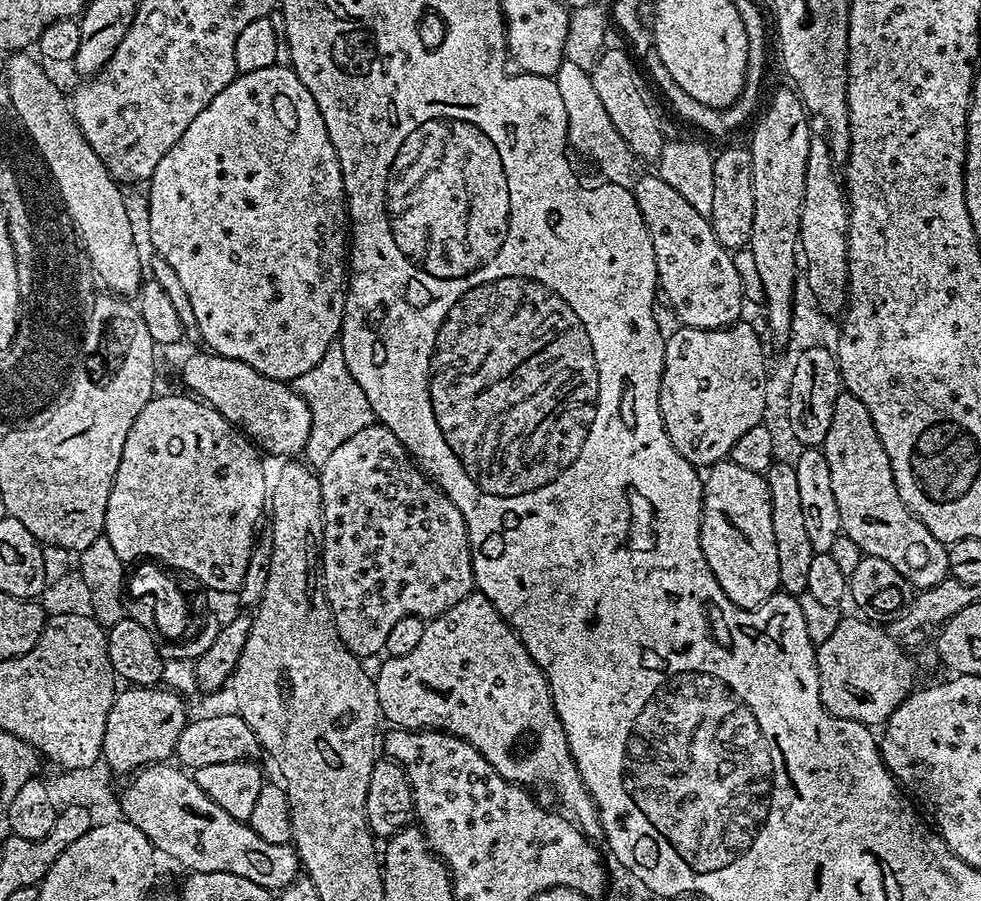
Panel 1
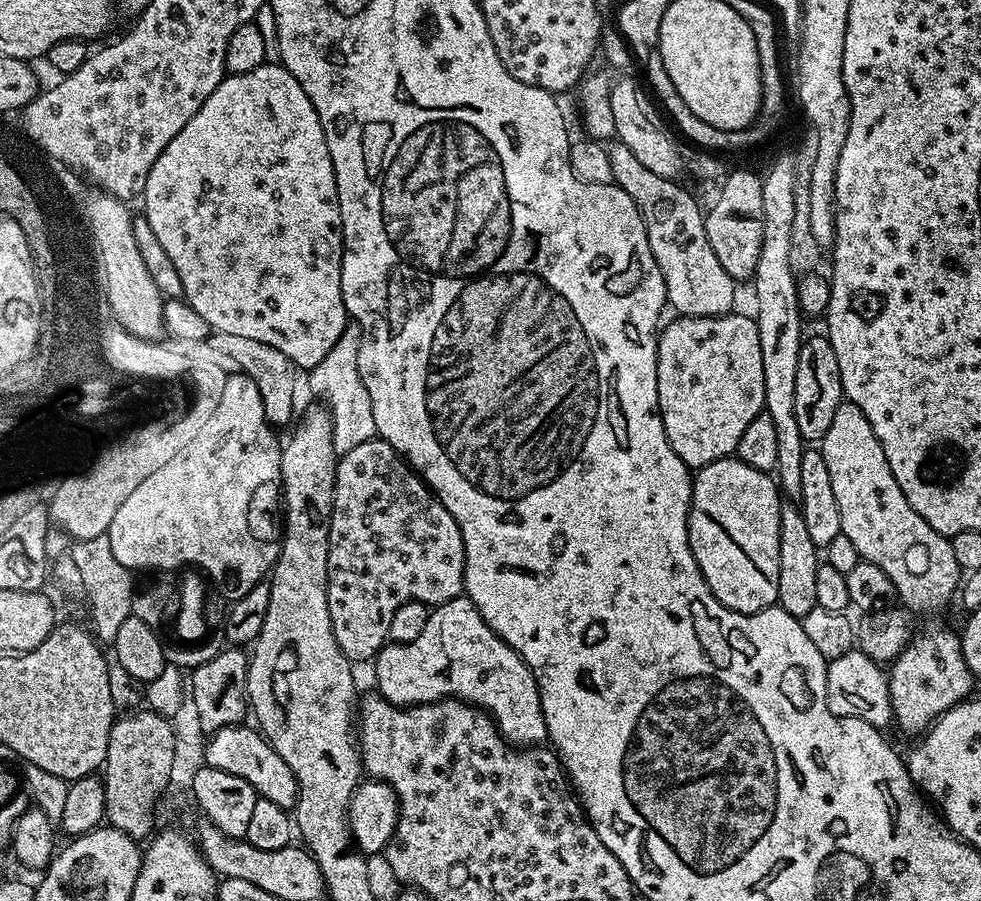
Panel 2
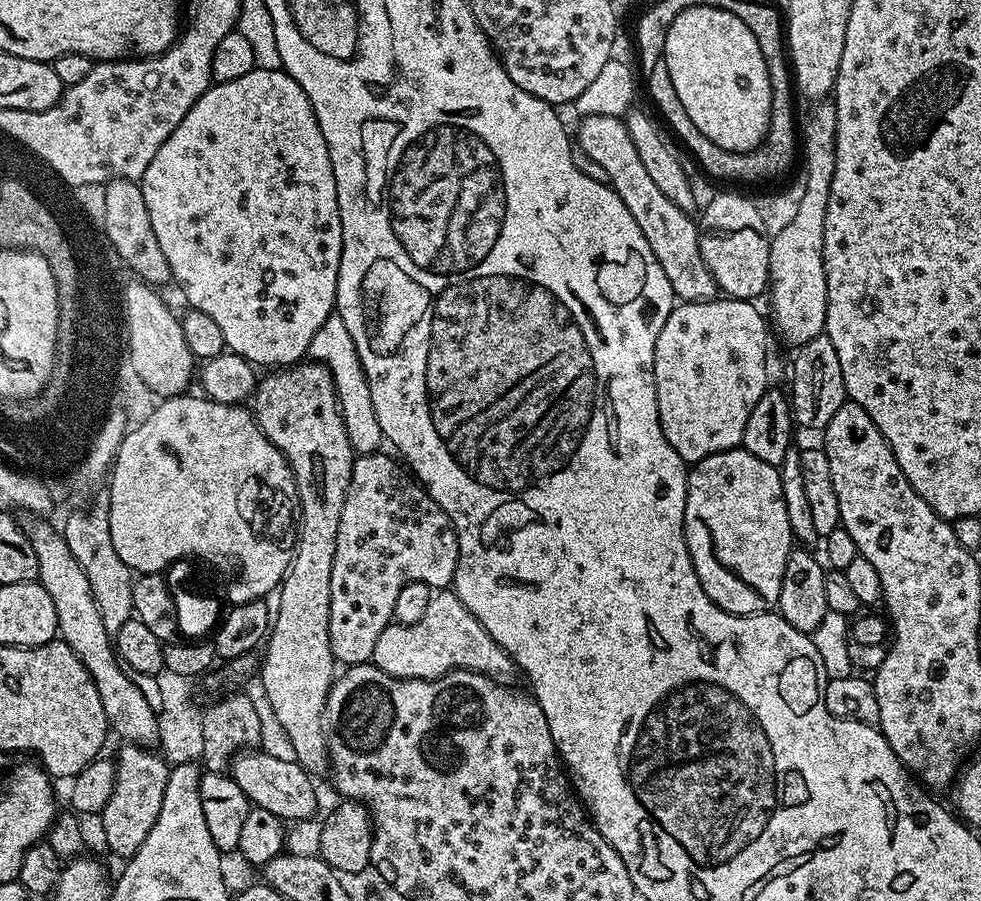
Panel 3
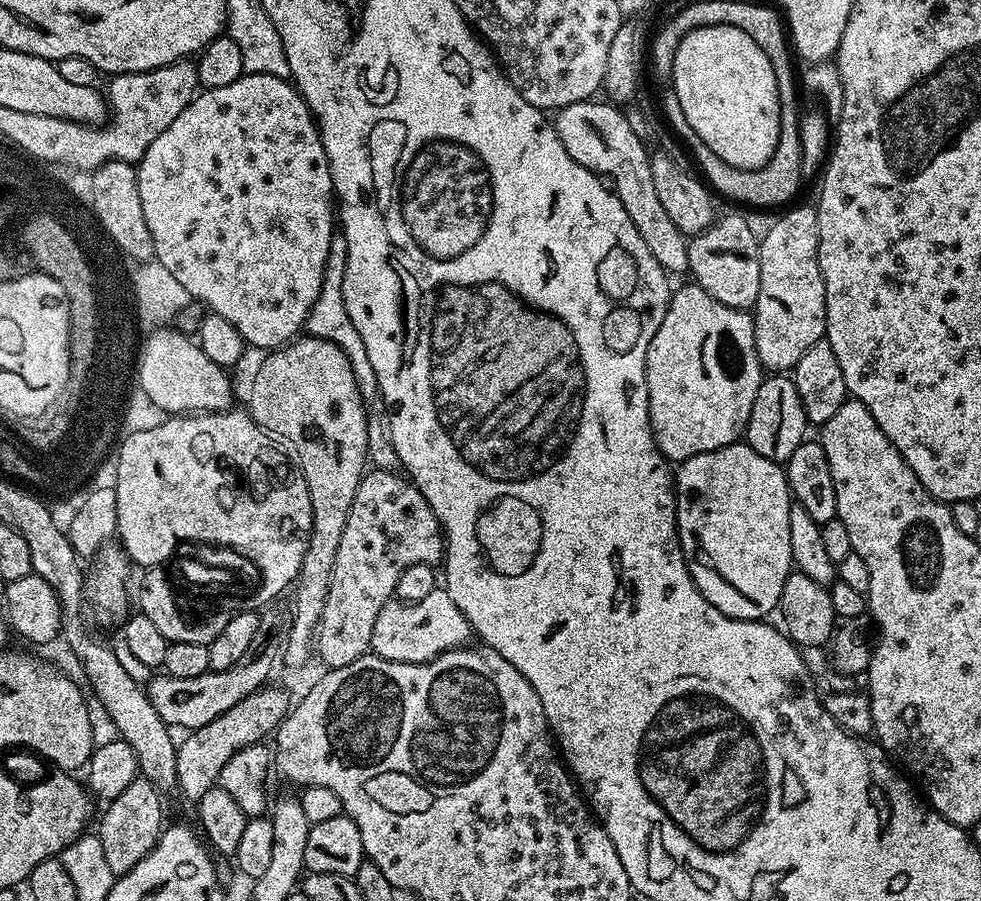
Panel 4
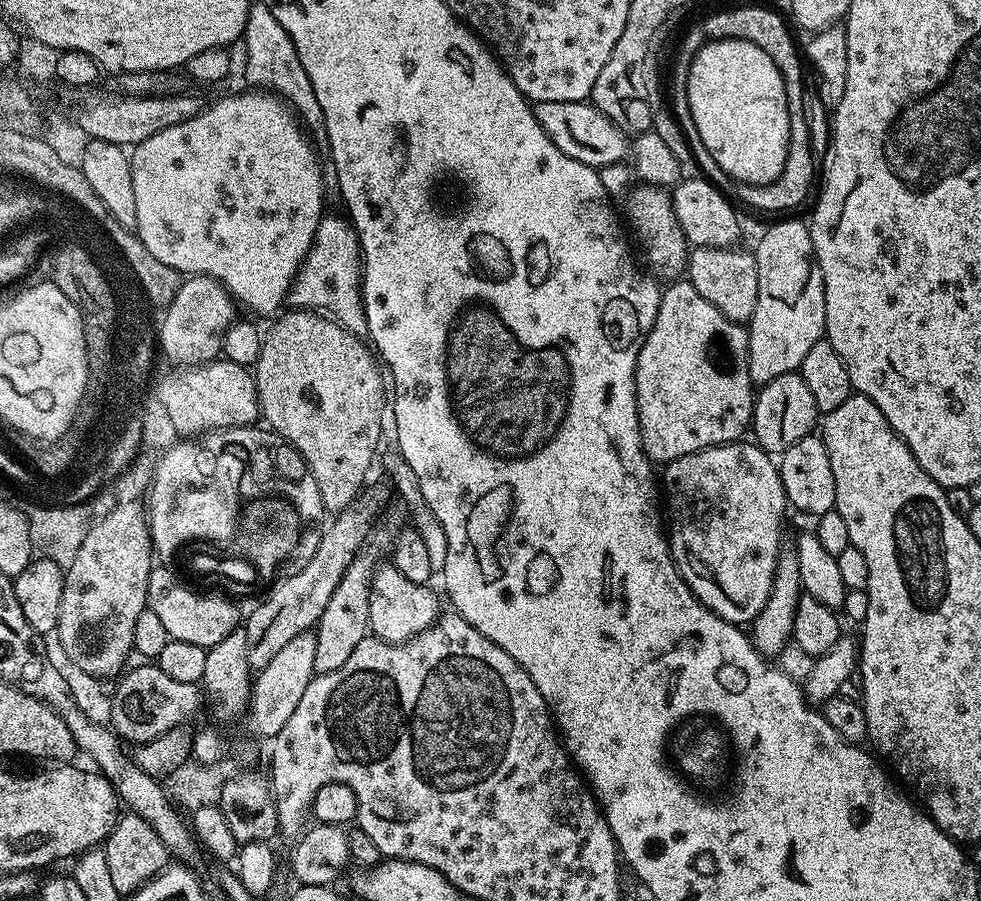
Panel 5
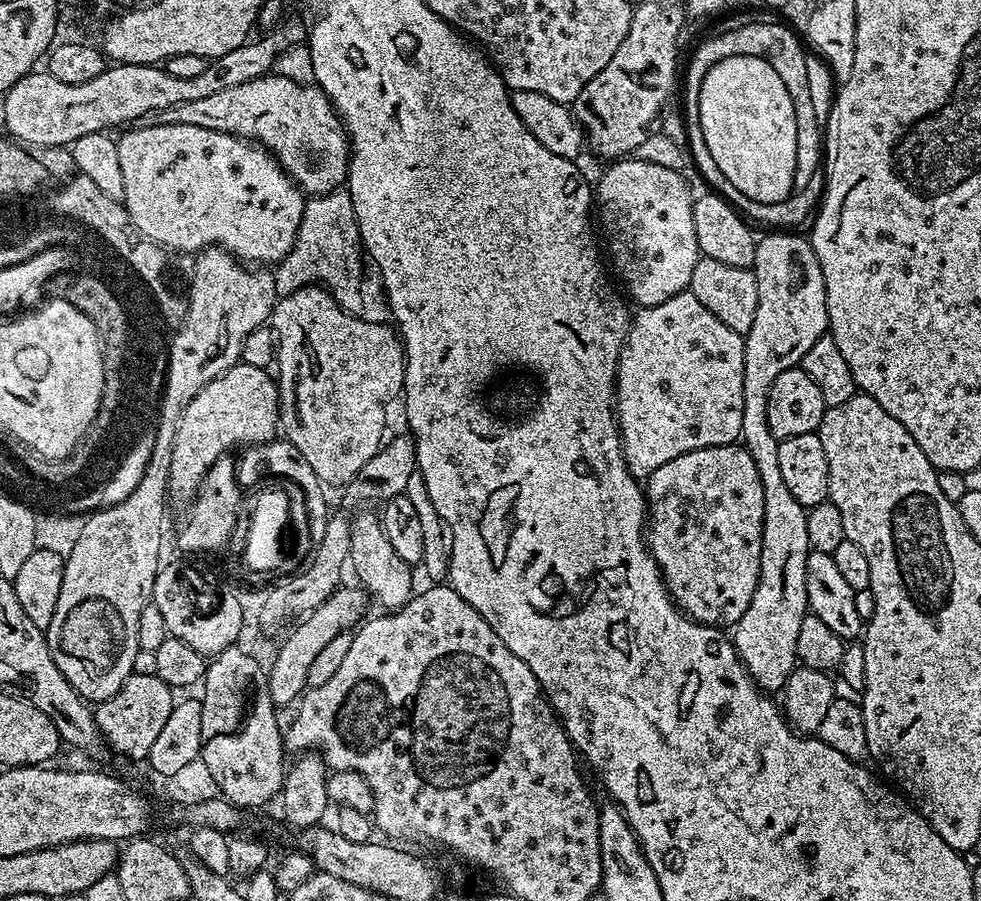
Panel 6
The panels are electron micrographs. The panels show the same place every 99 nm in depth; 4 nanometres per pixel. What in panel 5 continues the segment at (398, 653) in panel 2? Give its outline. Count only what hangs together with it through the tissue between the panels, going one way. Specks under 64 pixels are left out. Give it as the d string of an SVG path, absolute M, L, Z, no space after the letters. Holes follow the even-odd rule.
M391 562L385 568L377 567L372 573L372 593L370 594L370 618L368 626L371 635L388 644L405 644L420 632L424 632L431 624L435 624L441 615L440 600L422 584L410 582L408 578L398 574Z

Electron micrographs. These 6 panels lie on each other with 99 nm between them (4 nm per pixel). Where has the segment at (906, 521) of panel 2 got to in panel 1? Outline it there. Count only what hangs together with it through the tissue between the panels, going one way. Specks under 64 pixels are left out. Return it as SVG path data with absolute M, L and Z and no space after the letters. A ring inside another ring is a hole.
M846 390L841 391L840 397L834 402L834 418L830 418L830 430L824 439L822 451L830 465L830 483L834 485L834 502L838 502L843 535L854 538L863 555L890 562L890 566L894 566L894 570L898 570L898 574L902 574L902 578L906 578L913 589L933 588L942 582L948 576L948 549L938 538L934 538L934 534L930 534L930 530L926 530L924 523L912 515L902 502L894 482L890 458L886 458L878 430L874 430L870 410L866 410L866 406L862 406L862 402L858 402L858 398Z

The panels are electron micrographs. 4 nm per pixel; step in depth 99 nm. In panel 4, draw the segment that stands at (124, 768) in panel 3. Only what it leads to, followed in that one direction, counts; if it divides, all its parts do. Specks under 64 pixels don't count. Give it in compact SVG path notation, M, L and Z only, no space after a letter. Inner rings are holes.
M137 778L117 797L107 801L105 808L108 809L100 820L98 835L102 851L106 854L106 863L117 878L125 876L138 862L142 862L142 858L146 858L146 854L150 854L150 850L158 842L165 823L160 799L162 793L149 780Z

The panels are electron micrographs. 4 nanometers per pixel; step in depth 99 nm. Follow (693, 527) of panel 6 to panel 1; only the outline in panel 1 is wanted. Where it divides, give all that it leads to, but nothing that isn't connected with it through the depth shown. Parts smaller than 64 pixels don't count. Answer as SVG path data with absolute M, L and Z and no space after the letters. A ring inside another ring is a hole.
M731 462L713 464L707 472L702 480L704 505L700 511L702 554L732 604L749 610L758 608L780 588L778 546L774 542L774 522L770 519L767 479Z

